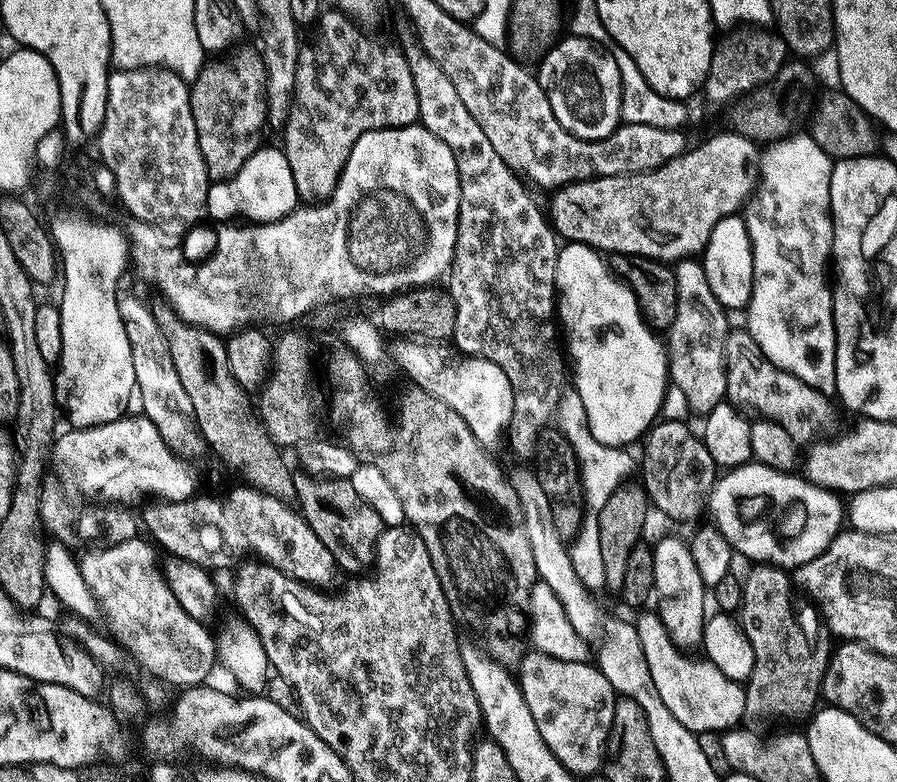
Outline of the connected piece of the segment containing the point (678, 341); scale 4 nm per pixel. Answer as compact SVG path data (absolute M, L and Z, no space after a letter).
M685 258L675 265L676 273L676 313L674 322L666 330L666 351L668 354L668 375L671 383L686 394L689 413L707 414L719 404L725 403L728 395L726 374L724 373L724 343L730 331L729 313L720 304L706 280L706 270L696 258Z

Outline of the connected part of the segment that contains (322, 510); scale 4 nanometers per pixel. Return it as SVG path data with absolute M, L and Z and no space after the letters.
M300 470L294 475L294 490L296 491L295 503L298 505L300 515L310 526L310 530L314 530L314 534L318 534L318 539L325 544L326 550L330 550L330 554L334 554L337 569L344 571L345 568L346 571L352 572L348 574L363 573L375 559L376 539L384 531L385 526L382 518L378 518L378 514L374 514L374 510L370 510L370 506L366 506L366 502L362 502L362 498L358 498L351 479L317 478L315 475L309 475Z

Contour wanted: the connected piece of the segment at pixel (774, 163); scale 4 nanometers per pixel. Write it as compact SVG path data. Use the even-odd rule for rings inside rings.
M789 134L781 140L771 141L765 147L768 149L765 152L763 149L759 153L756 186L752 195L748 197L746 207L742 212L753 252L753 292L750 294L750 300L746 307L746 314L748 314L746 330L754 338L754 342L758 342L758 346L762 350L764 357L770 362L774 362L774 366L778 366L782 370L794 374L794 378L806 382L806 386L818 390L822 395L831 397L836 390L836 331L834 330L834 314L832 313L830 264L828 268L828 260L830 261L830 257L832 256L833 208L830 206L830 178L832 177L832 165L834 161L831 156L826 154L826 150L822 150L822 146L818 146L818 142L814 142L811 134L804 134L804 136L796 135Z

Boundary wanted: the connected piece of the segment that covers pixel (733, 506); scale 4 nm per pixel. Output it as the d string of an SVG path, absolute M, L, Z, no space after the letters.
M749 462L727 469L717 479L710 493L706 508L712 511L711 523L732 547L737 557L745 556L756 564L772 564L775 568L795 570L806 562L818 558L842 530L846 508L841 497L828 488L819 488L800 474L779 472L765 464Z

